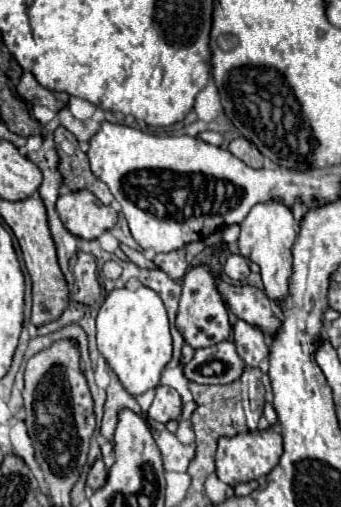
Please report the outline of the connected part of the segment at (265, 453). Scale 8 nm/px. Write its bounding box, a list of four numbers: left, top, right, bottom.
[216,429,282,485]

